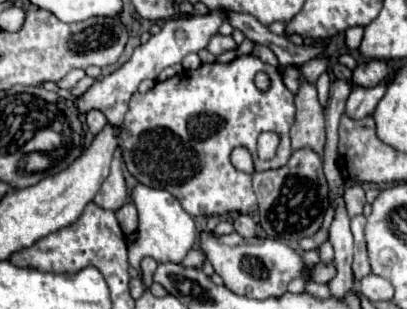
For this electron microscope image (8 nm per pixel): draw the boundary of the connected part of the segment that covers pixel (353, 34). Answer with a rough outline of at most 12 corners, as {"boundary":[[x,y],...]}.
{"boundary":[[364,28],[346,30],[346,46],[356,50],[362,42]]}

